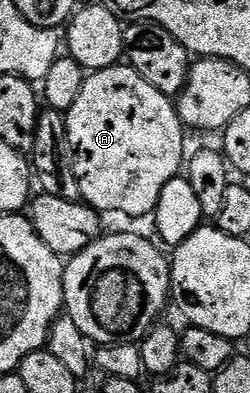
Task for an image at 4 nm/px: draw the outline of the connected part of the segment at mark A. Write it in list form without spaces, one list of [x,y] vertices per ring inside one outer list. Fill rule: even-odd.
[[[117,65],[91,72],[85,78],[82,93],[78,93],[78,101],[70,105],[66,118],[69,136],[80,142],[71,152],[80,199],[101,213],[117,211],[120,215],[151,216],[158,205],[158,197],[162,197],[162,189],[181,174],[186,163],[186,128],[176,111],[175,102],[154,89],[154,85],[150,85],[150,81],[146,81],[146,77],[139,75],[133,67]]]

